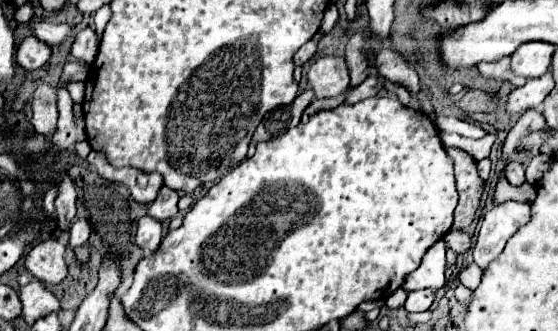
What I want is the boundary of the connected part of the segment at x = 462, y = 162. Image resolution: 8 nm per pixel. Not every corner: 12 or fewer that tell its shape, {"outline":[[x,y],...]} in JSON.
{"outline":[[450,147],[454,159],[458,207],[454,227],[474,221],[482,195],[476,161]]}

